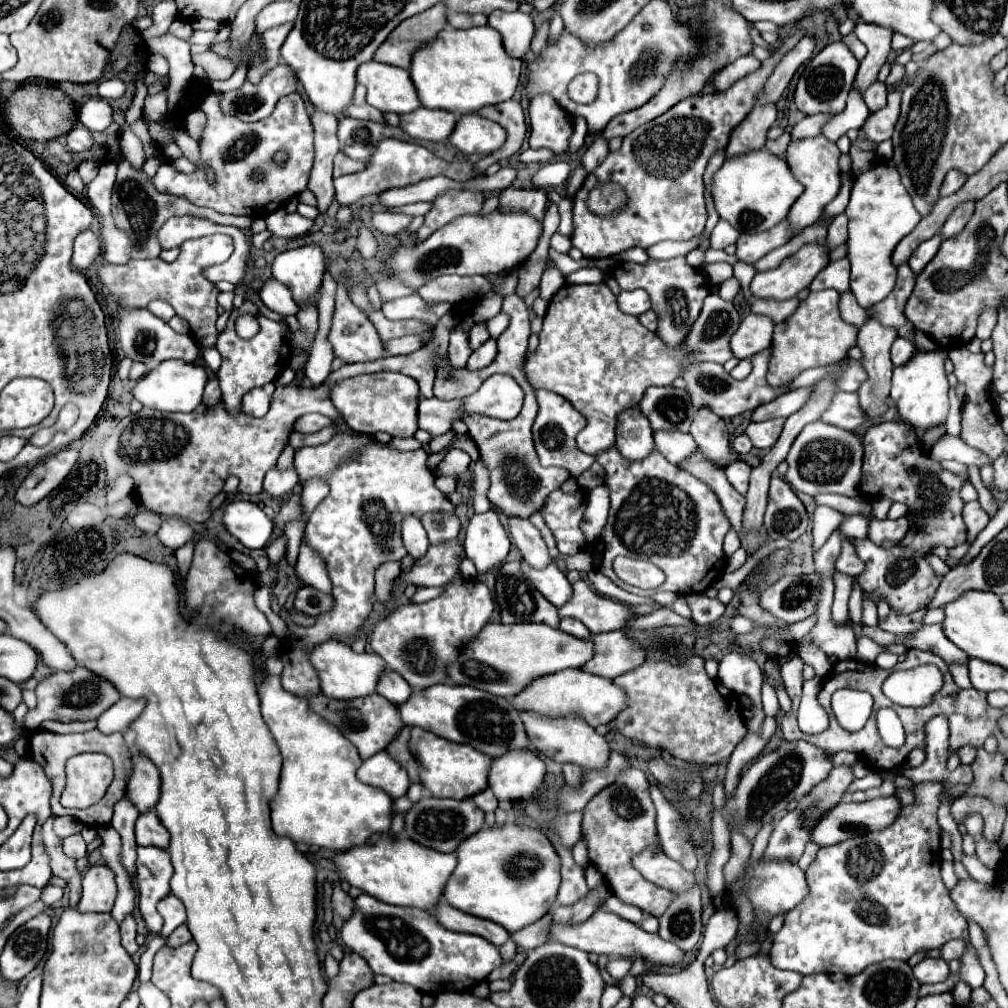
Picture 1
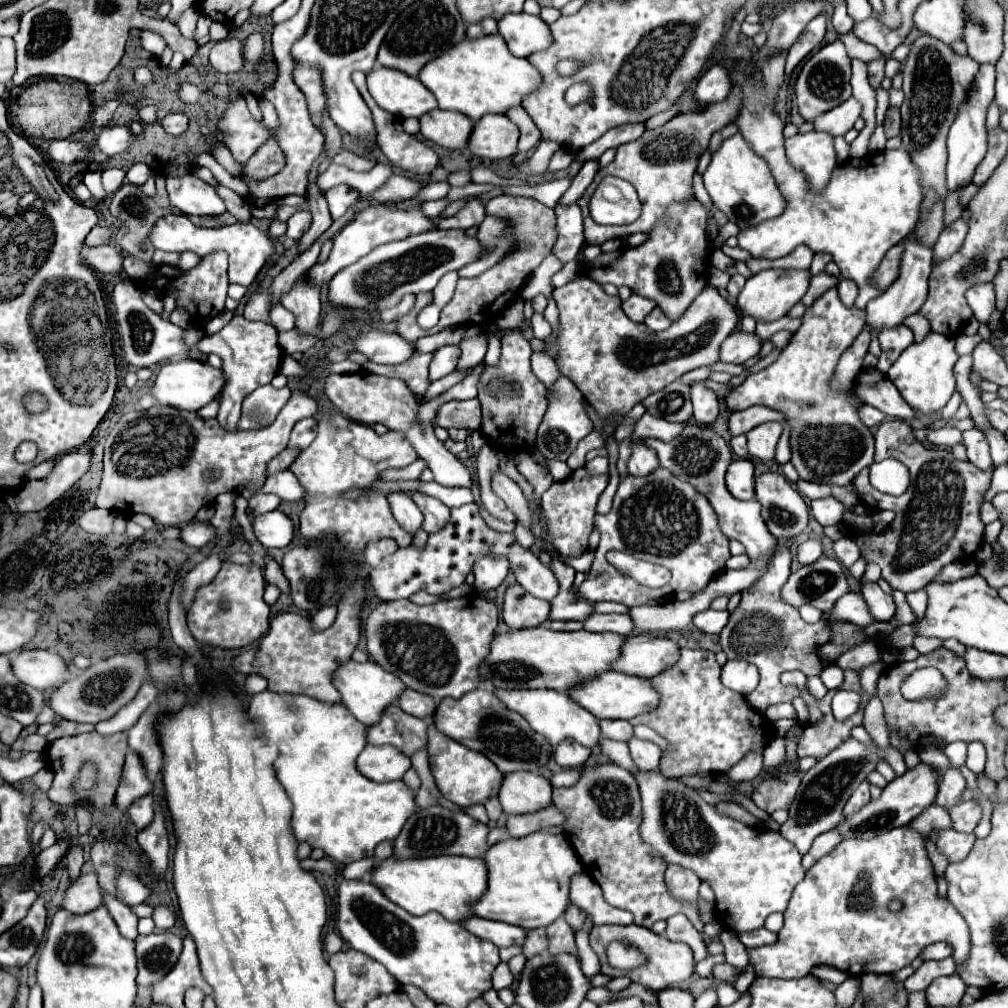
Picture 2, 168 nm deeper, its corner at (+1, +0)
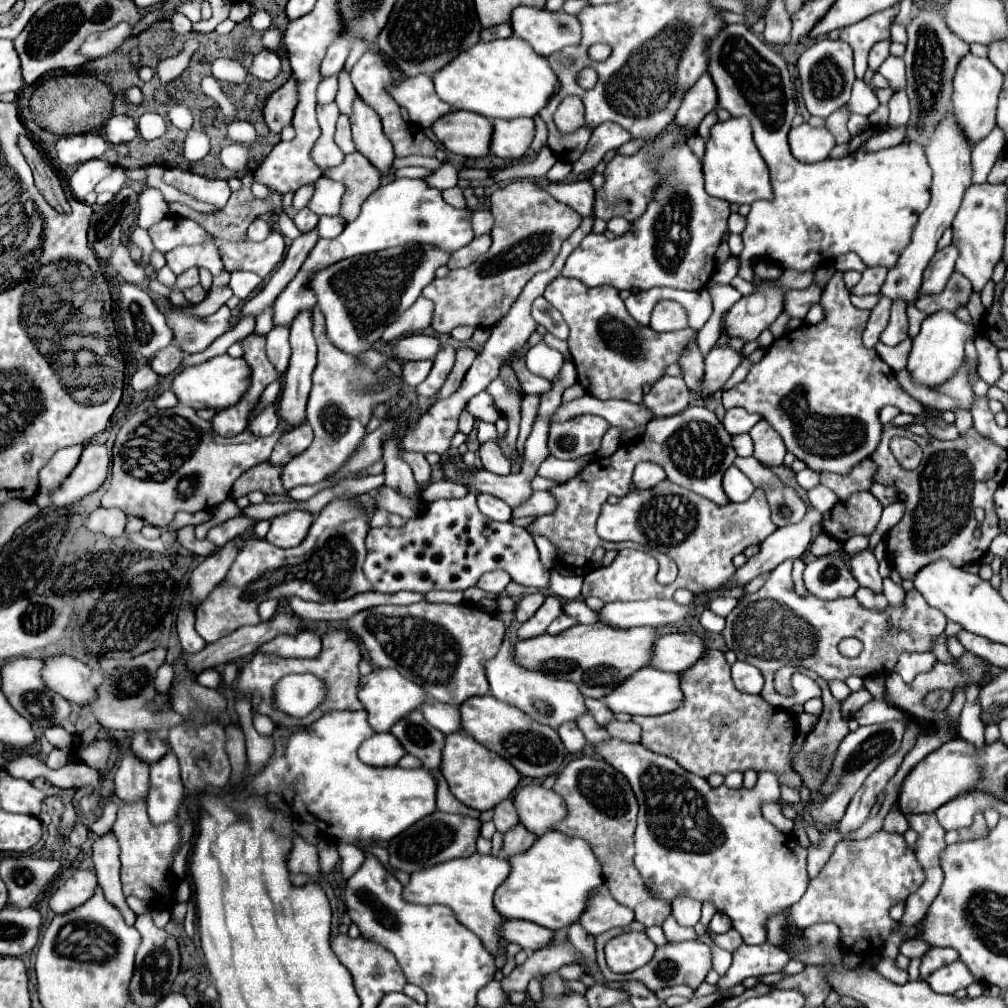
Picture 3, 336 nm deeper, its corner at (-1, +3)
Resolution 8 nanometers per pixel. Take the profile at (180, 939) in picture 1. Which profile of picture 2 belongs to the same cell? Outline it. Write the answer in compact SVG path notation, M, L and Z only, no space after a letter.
M170 931L138 935L136 959L138 959L138 985L152 987L176 965L182 951L182 939Z

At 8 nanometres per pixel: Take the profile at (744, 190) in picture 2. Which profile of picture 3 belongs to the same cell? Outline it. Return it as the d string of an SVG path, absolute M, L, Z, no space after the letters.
M730 118L728 122L718 122L712 126L702 166L706 192L710 196L738 206L752 204L754 200L772 200L774 196L768 166L752 140L750 122L746 118Z

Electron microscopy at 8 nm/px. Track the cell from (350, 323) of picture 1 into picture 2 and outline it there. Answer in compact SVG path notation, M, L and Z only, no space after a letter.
M380 329L362 331L356 337L354 347L356 351L364 353L370 361L384 365L398 365L402 361L408 361L416 353L414 343L406 341L398 333L386 333Z

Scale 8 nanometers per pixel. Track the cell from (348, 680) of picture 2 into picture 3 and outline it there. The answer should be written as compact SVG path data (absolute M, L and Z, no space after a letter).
M374 668L368 676L360 676L358 700L364 704L364 710L368 712L370 726L376 732L388 732L396 718L404 718L404 714L416 710L420 702L424 702L424 690L420 690L420 686L416 686L414 682L408 682L408 678L404 678L396 670Z

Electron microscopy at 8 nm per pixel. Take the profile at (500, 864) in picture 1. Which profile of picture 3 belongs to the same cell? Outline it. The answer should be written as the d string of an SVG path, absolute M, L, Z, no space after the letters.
M554 830L542 834L542 838L538 836L530 850L506 860L510 864L510 874L504 886L498 886L494 894L494 908L508 920L530 920L550 930L566 928L580 918L586 896L604 884L600 862L596 862L590 846L580 838L570 838Z

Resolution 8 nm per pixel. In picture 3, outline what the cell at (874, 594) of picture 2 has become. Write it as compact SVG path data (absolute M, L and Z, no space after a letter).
M864 550L858 556L854 556L850 568L854 568L852 572L860 586L870 588L876 594L882 592L882 578L878 574L878 562L876 562L872 550Z

